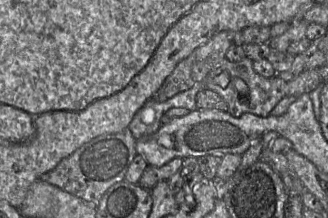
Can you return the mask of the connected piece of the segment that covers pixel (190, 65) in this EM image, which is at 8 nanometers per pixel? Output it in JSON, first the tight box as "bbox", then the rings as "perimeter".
{"bbox":[151,30,243,102],"perimeter":[[[228,30],[216,34],[177,64],[151,100],[165,102],[176,94],[191,89],[195,83],[203,83],[208,73],[226,58],[230,47],[243,44],[242,31]]]}

